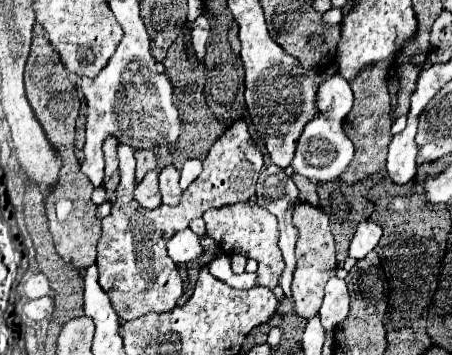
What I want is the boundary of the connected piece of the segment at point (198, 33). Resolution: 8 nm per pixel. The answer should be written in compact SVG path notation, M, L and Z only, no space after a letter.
M193 25L191 45L192 49L194 49L194 54L196 55L196 58L200 62L203 62L205 58L206 45L209 35L210 35L209 30L202 29L201 27L196 27L196 25Z

